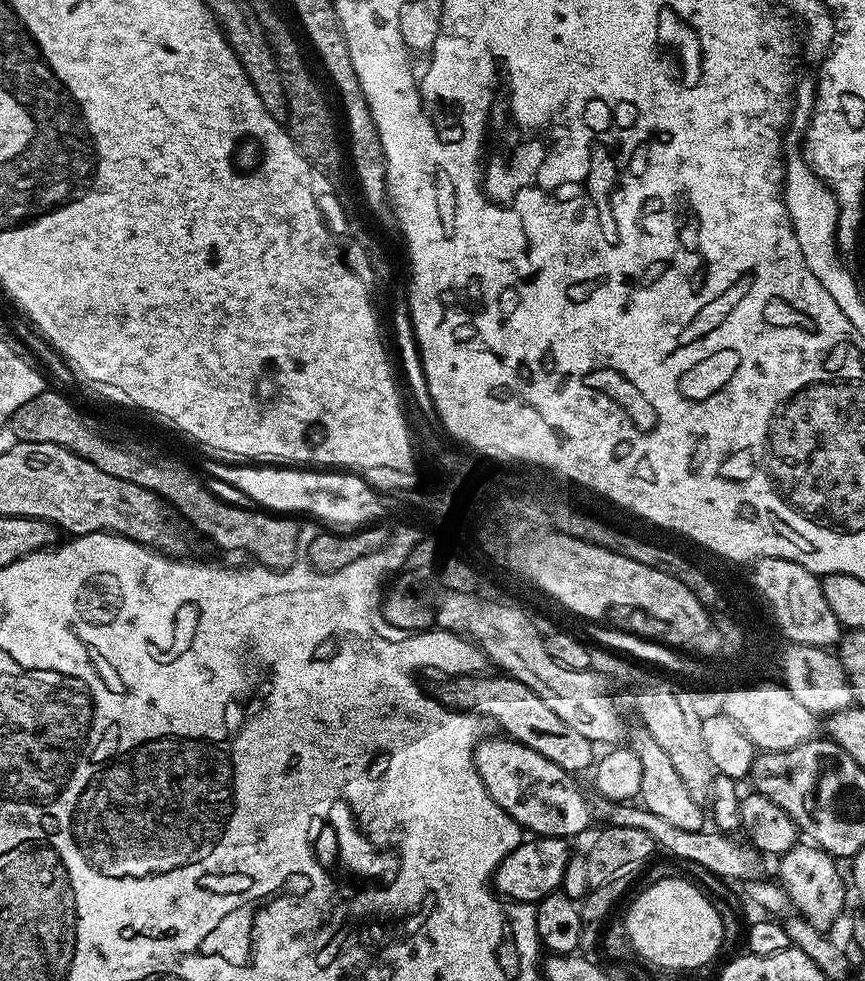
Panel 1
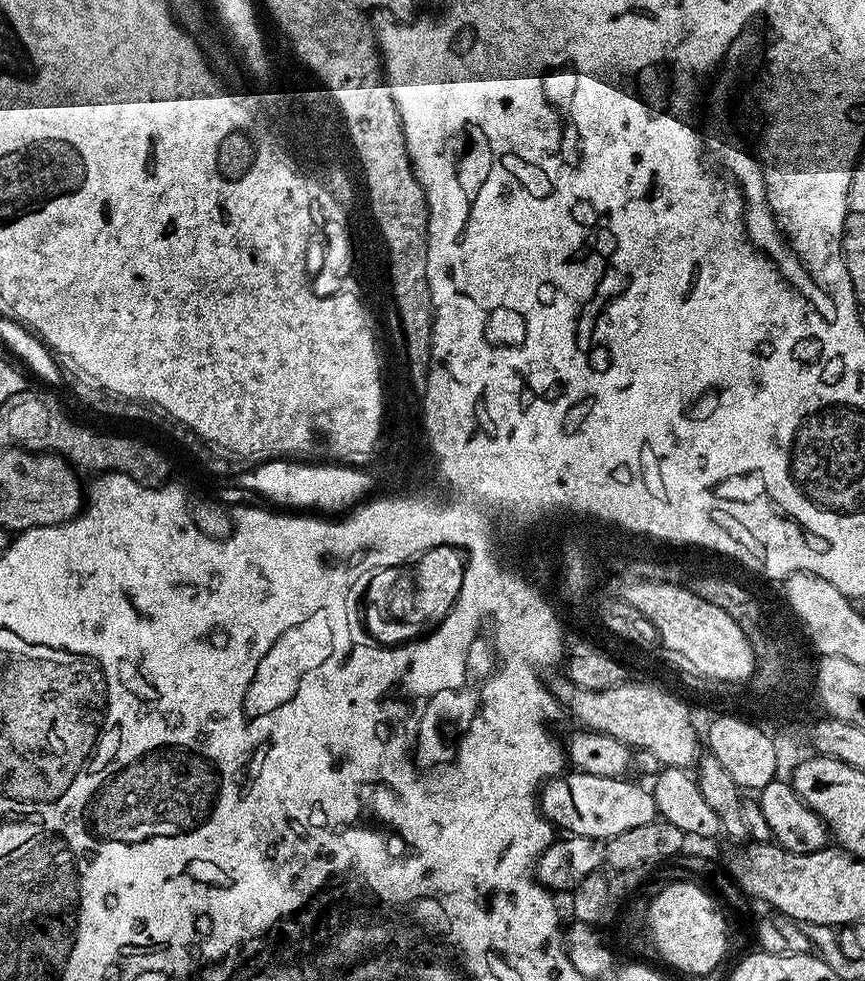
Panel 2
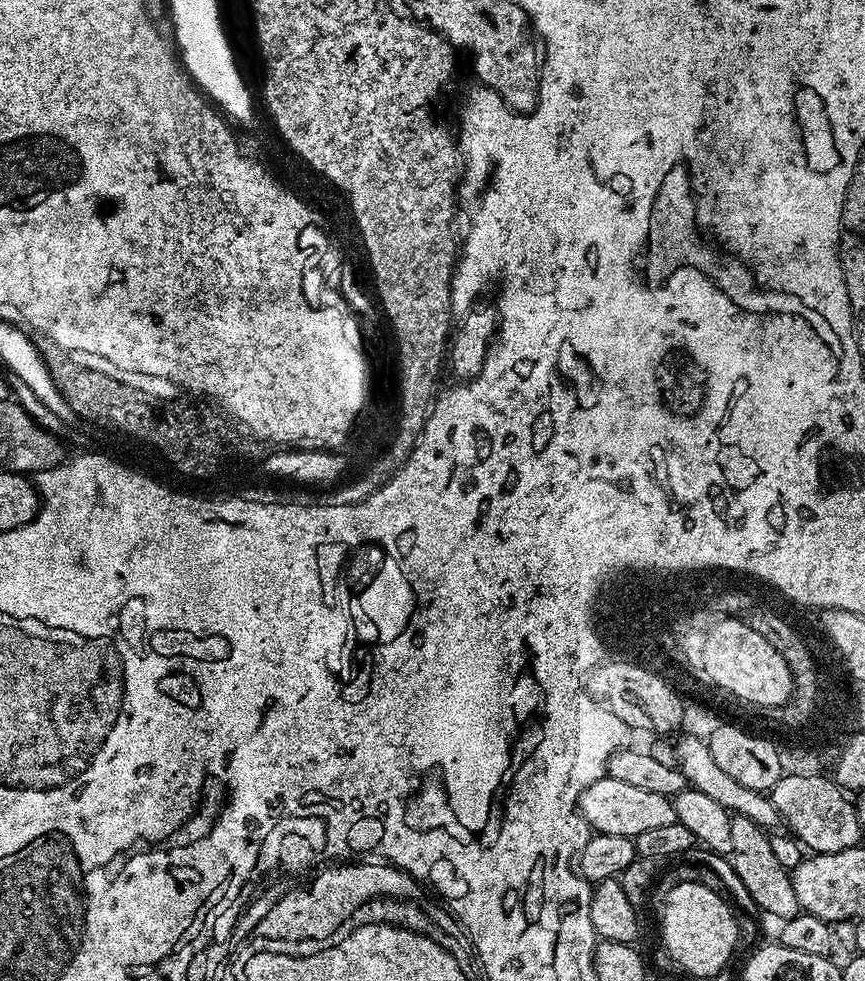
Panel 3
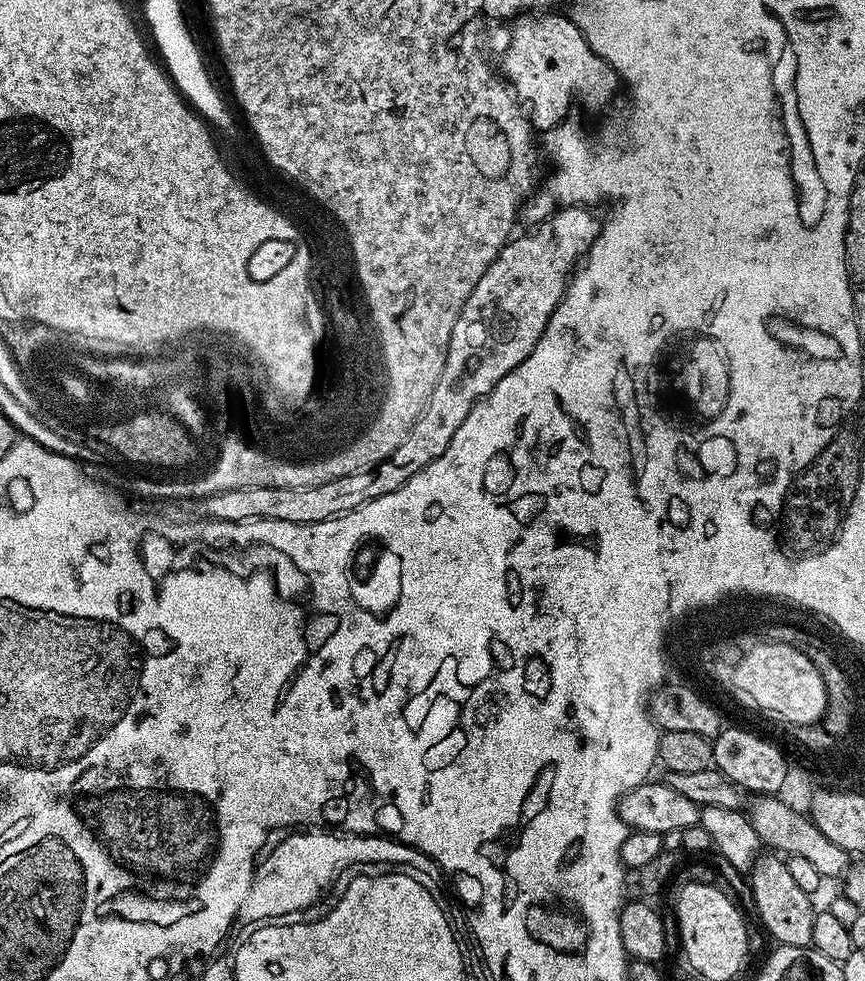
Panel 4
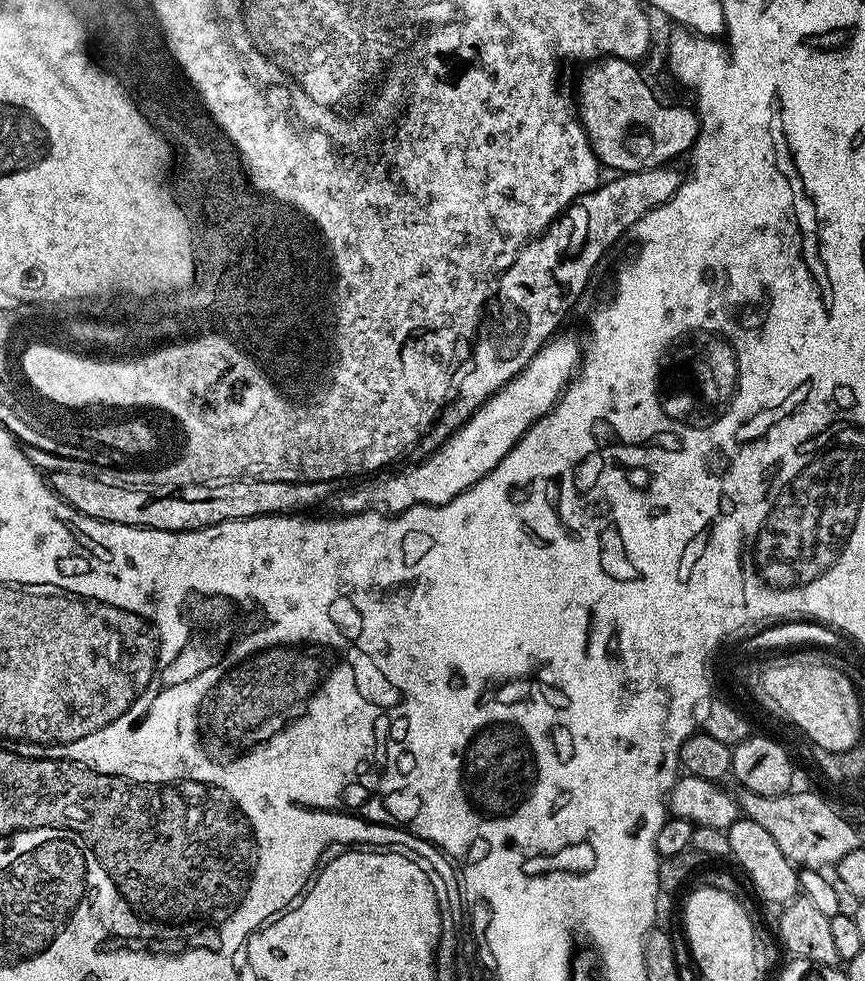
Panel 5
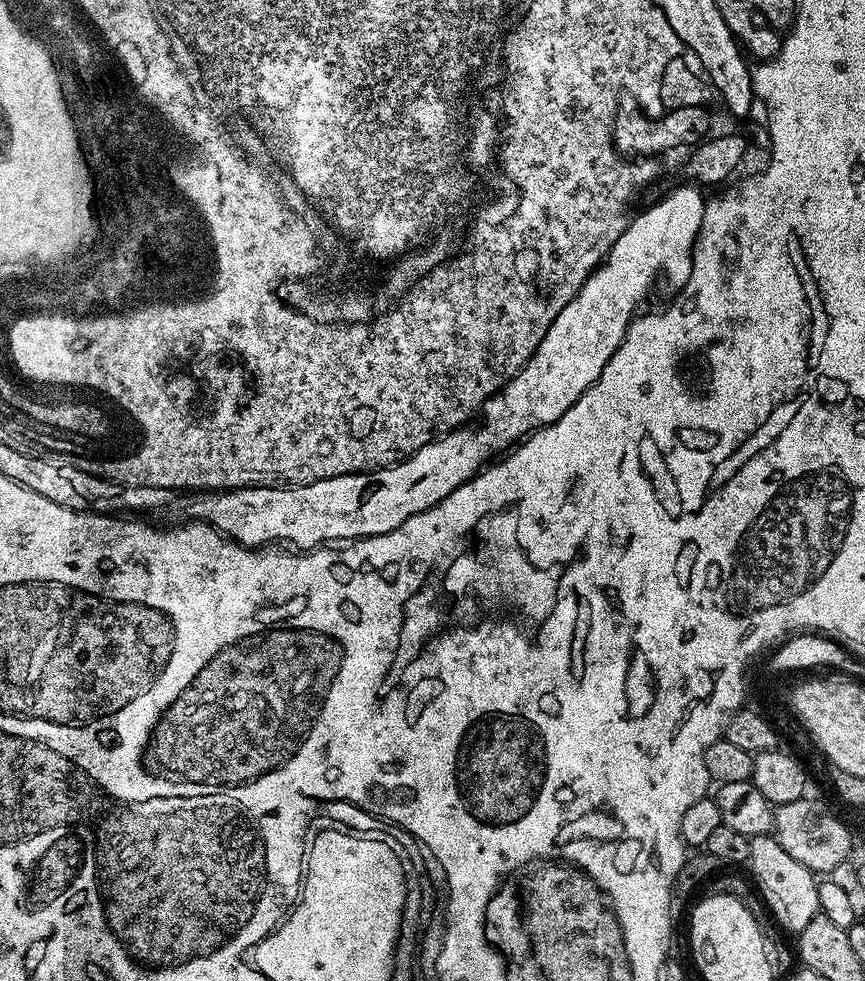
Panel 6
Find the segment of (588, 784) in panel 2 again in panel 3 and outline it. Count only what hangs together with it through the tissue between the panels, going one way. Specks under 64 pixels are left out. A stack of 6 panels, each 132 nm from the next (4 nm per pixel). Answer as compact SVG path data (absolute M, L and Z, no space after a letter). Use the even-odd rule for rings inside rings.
M605 775L580 795L580 814L599 834L622 834L636 837L642 830L654 830L654 826L670 826L676 823L676 806L669 797L642 790L642 786L629 786Z

